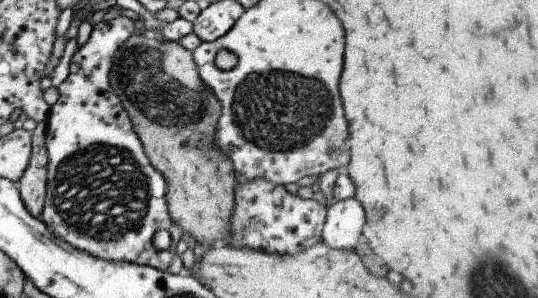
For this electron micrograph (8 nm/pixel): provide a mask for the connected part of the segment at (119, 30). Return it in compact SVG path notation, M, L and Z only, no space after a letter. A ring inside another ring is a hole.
M116 16L111 21L95 24L87 41L72 54L69 74L57 86L59 97L49 106L47 114L44 141L48 159L46 187L39 219L53 237L91 257L151 266L167 272L167 266L175 255L175 245L182 235L181 227L175 225L169 217L164 199L165 179L151 167L145 157L141 142L133 133L131 122L109 83L109 71L115 51L132 33L133 22L125 16ZM163 229L169 235L170 245L167 249L158 251L153 247L152 238L157 231Z

